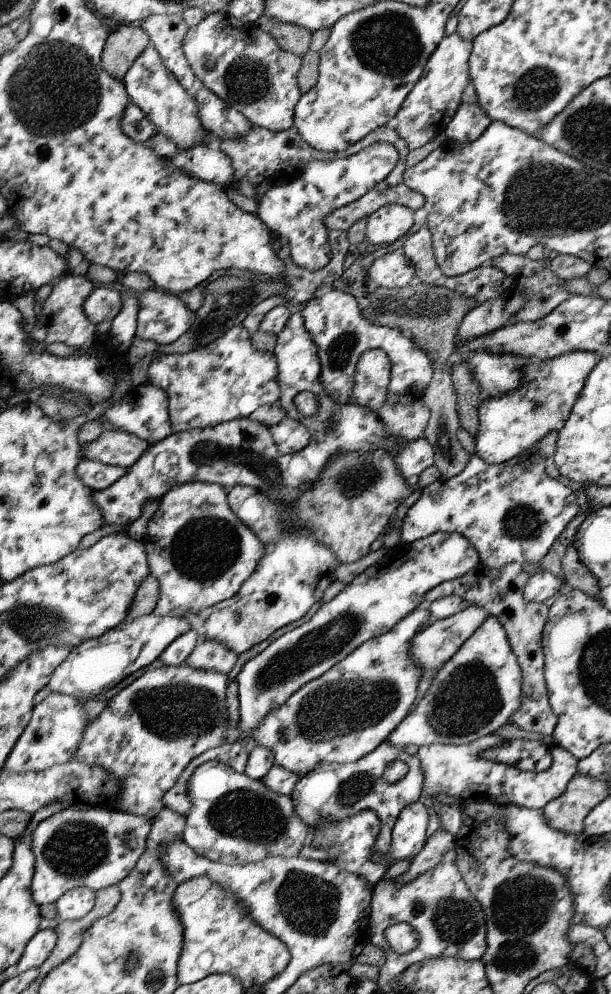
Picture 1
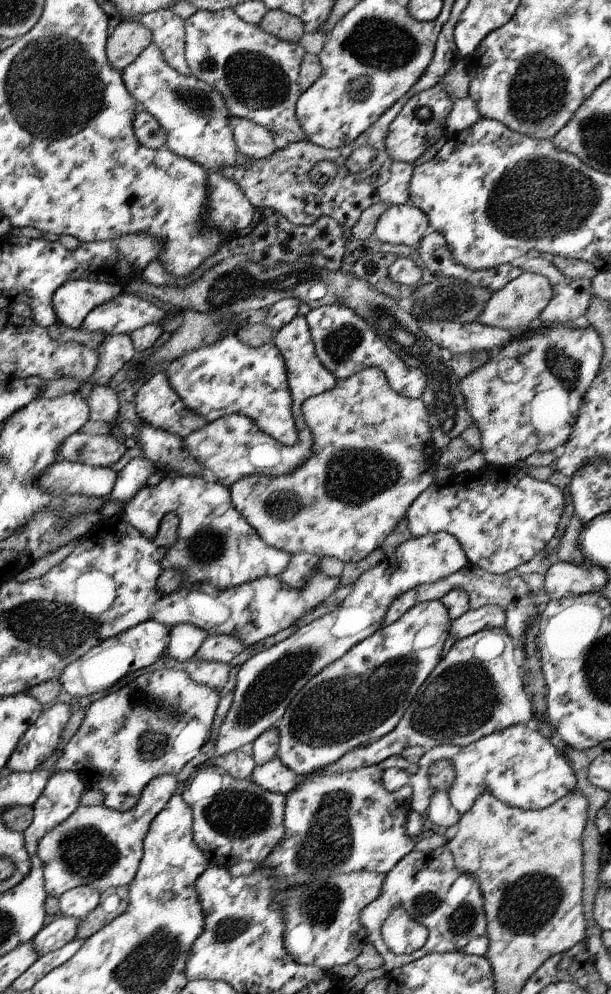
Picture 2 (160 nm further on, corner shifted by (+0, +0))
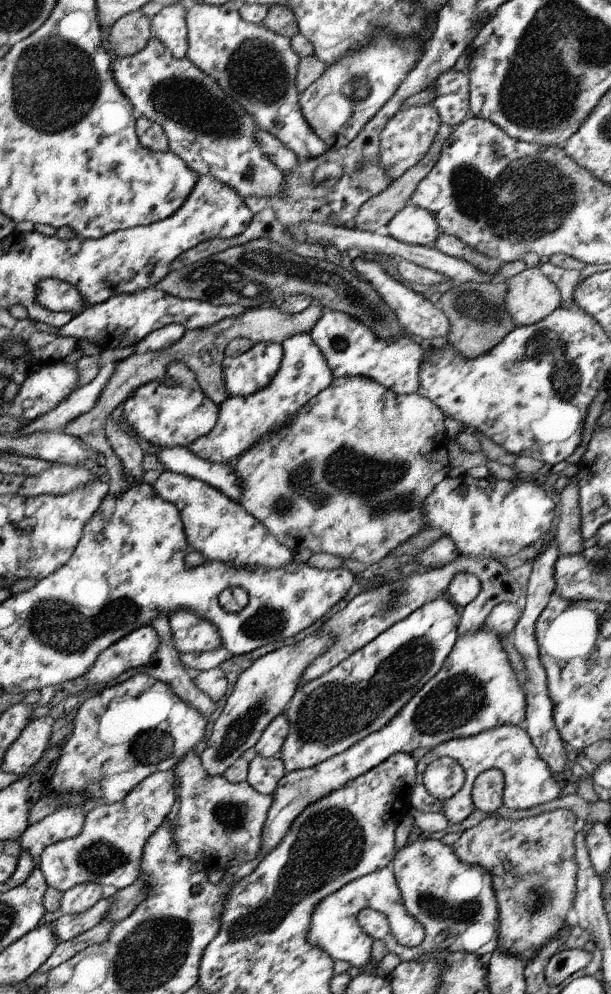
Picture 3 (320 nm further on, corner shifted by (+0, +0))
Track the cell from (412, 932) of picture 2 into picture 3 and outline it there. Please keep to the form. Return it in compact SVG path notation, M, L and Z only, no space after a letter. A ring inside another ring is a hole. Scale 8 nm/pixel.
M387 867L354 879L338 891L322 899L311 916L311 930L307 939L313 945L324 949L335 961L346 961L361 968L368 975L376 975L378 964L373 963L372 947L374 938L359 924L359 912L372 909L384 912L392 927L392 934L405 947L418 946L425 937L424 927L410 914L403 904L401 890L395 879L394 868Z

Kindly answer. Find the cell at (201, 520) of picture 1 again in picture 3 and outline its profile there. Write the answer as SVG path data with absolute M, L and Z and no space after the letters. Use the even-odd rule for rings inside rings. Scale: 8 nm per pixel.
M164 471L153 484L155 493L162 500L167 500L179 508L183 517L190 550L201 552L208 561L222 561L240 567L282 568L293 561L294 552L282 544L255 516L247 511L238 501L233 501L219 489L196 477L189 477L172 471Z

